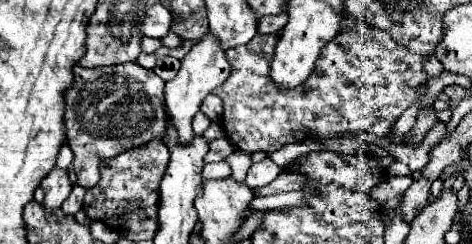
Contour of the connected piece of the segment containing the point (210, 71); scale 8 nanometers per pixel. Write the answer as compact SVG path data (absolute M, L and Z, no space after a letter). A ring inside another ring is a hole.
M207 32L201 38L201 42L197 46L193 46L191 52L181 60L181 68L179 68L177 76L173 80L165 82L165 110L167 110L171 124L175 124L179 144L187 144L187 140L195 138L193 128L191 128L193 116L199 112L205 96L211 94L219 84L223 84L223 80L227 76L229 76L229 62L225 58L225 52L219 48L219 42L215 40L215 36L211 32Z

